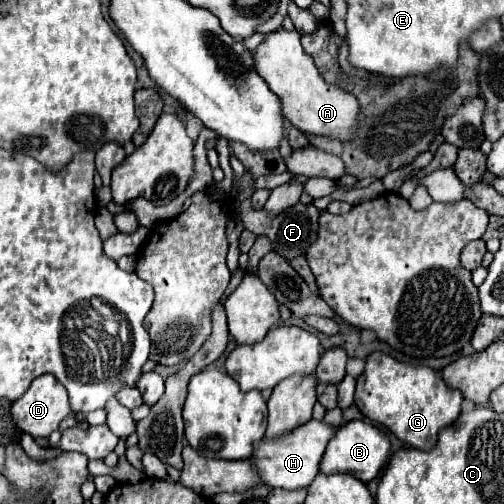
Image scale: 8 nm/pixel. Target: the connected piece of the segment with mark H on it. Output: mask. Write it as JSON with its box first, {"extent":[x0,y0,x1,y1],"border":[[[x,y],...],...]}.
{"extent":[255,420,339,490],"border":[[[309,420],[309,424],[303,424],[303,428],[295,428],[287,440],[277,440],[275,444],[267,444],[261,440],[255,448],[255,464],[259,464],[259,472],[263,472],[263,480],[267,480],[269,486],[273,488],[283,488],[283,490],[299,490],[307,488],[313,478],[319,474],[319,462],[323,458],[327,442],[335,436],[339,428],[319,422],[319,420]]]}

